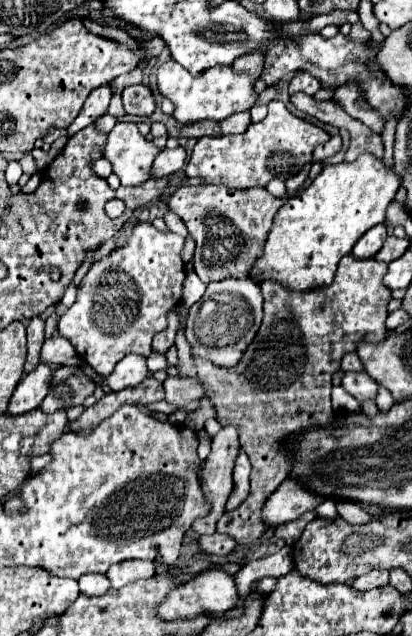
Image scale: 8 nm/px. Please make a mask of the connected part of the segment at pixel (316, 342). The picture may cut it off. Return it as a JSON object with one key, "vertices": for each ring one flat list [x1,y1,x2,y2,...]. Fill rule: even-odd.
{"vertices":[[348,254,340,260,334,282,320,290,298,294,278,282,262,282,264,320,254,342,234,368,220,368,208,360,194,358,184,330,178,330,176,368,180,376,202,380,206,396,216,406,218,422,238,428,240,446,252,464,250,496,238,510,226,512,218,520,216,530,220,534,232,536,238,544,250,544,268,530,264,518,260,518,260,506,292,470,292,462,280,454,280,442,288,434,296,434,296,430,308,430,308,426,330,426,334,416,330,406,332,374,340,370,342,356,354,352,360,342,380,344,388,334,384,322,392,296,382,282,386,270,388,264,384,262,374,258,358,260]]}

